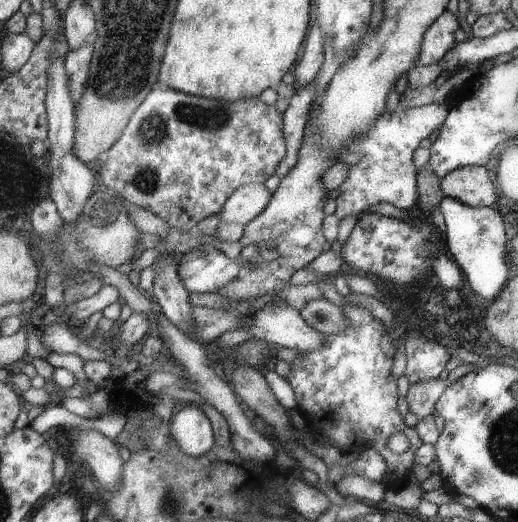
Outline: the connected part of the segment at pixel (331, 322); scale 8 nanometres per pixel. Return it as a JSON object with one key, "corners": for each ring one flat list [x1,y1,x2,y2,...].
{"corners":[[326,299,308,302,300,314,312,328,326,335,338,335,347,327,343,307]]}

